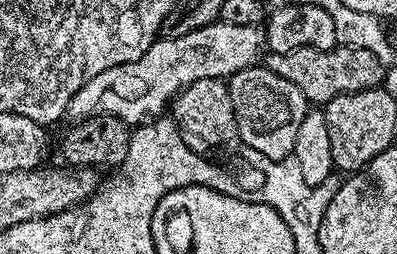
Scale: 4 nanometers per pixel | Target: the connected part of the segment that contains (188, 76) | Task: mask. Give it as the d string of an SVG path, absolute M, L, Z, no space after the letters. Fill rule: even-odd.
M210 23L185 37L160 37L137 61L97 73L69 101L67 115L72 120L90 115L116 115L129 125L139 125L148 117L159 117L168 110L175 96L193 81L230 80L241 69L254 67L265 55L265 31L262 26ZM260 58L260 59L259 59ZM147 115L147 116L146 116Z

